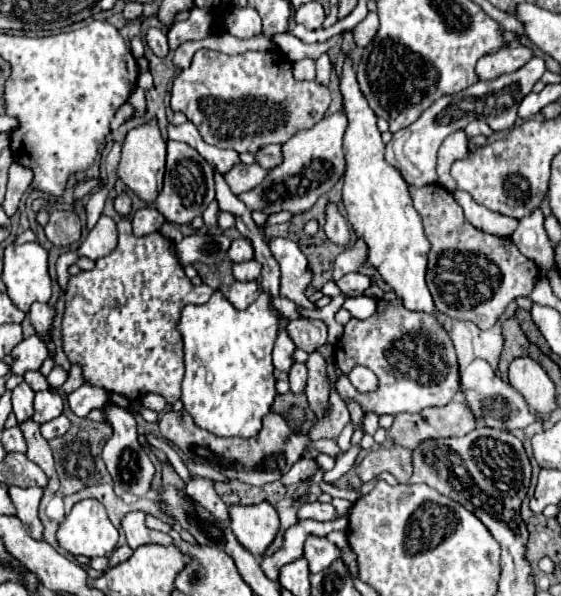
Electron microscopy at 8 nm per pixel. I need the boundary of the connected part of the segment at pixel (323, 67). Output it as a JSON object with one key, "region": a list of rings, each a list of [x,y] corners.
{"region":[[[323,53],[317,61],[315,61],[315,67],[317,67],[317,83],[319,85],[329,85],[329,77],[331,77],[331,61],[329,61],[329,56],[327,53]]]}

